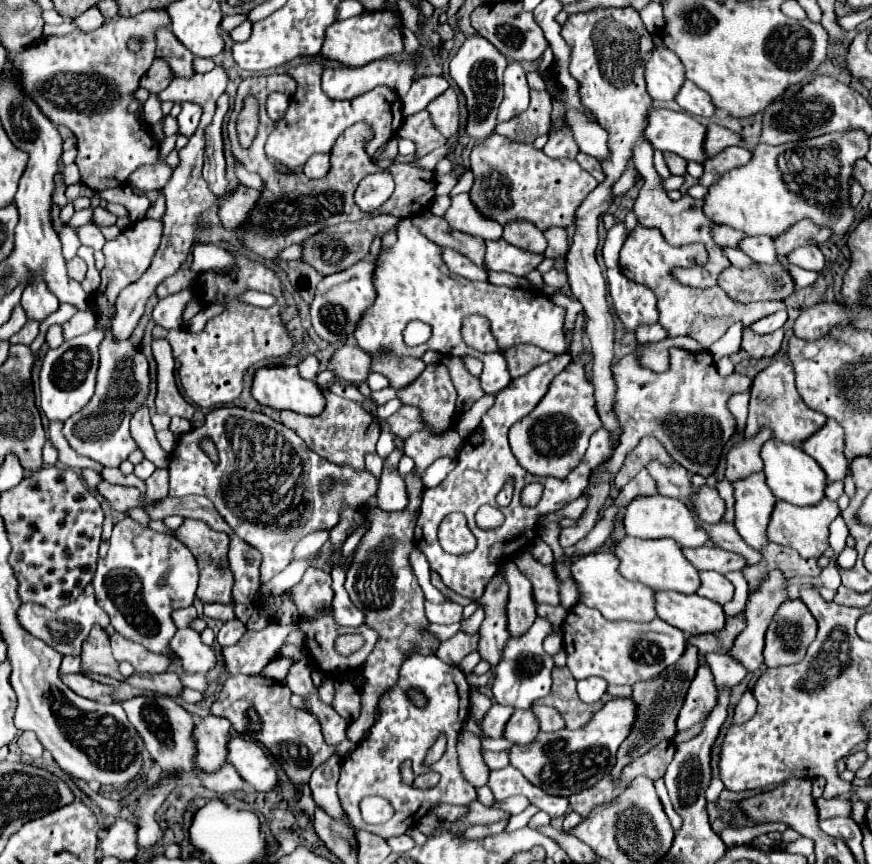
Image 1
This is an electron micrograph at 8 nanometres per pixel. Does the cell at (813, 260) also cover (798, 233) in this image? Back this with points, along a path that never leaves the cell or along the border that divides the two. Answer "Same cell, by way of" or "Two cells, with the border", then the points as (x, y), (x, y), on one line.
Two cells, with the border (786, 259), (788, 255), (793, 250), (795, 250), (795, 248), (800, 248), (801, 246), (812, 244), (820, 246)

